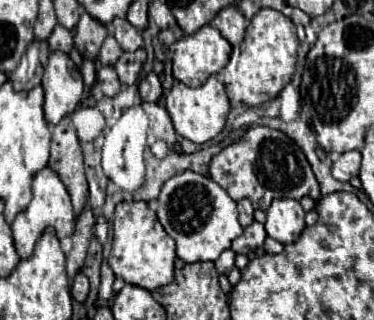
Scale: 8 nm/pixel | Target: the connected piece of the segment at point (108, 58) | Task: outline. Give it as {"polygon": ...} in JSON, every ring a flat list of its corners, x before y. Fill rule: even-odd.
{"polygon":[[108,34,108,38,104,40,104,44,102,44,102,48,100,48,100,54,98,54,98,60,102,62,102,64,114,64,120,56,122,56,122,48,120,48,120,44,116,42,116,38,112,36,112,34]]}

